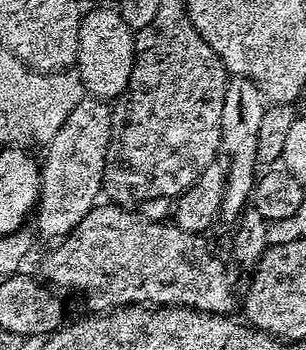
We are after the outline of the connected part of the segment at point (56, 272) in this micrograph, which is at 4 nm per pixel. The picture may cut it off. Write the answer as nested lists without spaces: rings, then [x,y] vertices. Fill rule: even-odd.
[[[95,205],[85,220],[81,220],[66,238],[52,245],[55,247],[44,256],[42,277],[52,287],[60,291],[76,290],[87,301],[91,312],[110,312],[132,304],[150,304],[155,308],[186,306],[222,315],[230,311],[227,309],[231,306],[231,278],[227,275],[227,266],[215,255],[203,234],[185,232],[180,226],[167,222],[146,222],[130,209],[106,205]]]

